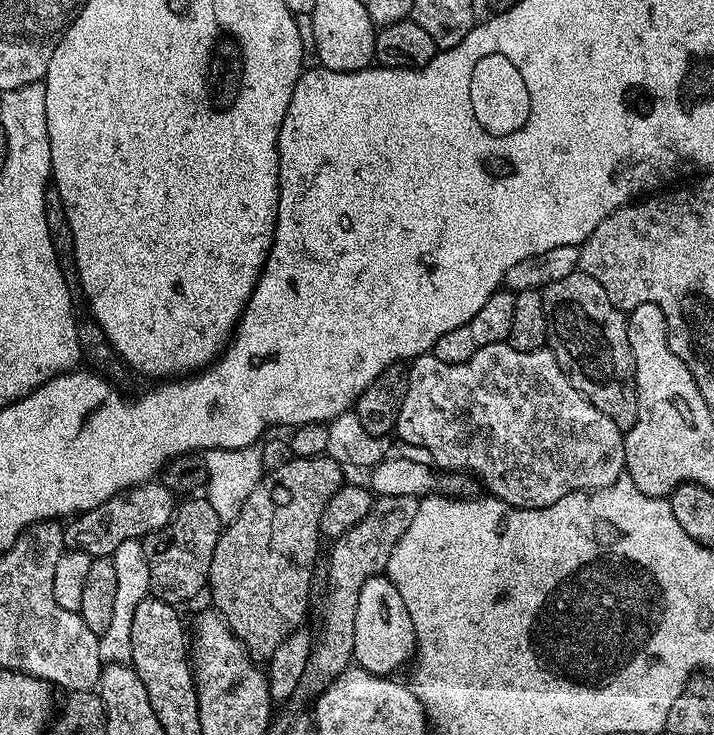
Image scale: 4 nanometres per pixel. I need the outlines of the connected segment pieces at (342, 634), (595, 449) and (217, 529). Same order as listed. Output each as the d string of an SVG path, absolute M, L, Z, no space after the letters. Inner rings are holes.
M414 496L379 497L373 503L370 514L366 514L366 518L362 518L362 522L358 522L358 526L354 526L354 530L346 530L346 534L337 536L331 541L332 553L328 556L328 597L324 600L324 621L320 624L320 636L318 632L318 639L312 645L308 670L302 674L302 682L296 691L295 699L297 701L308 699L311 701L319 696L329 684L332 684L336 676L343 674L347 668L353 667L354 613L358 610L358 594L370 578L381 575L387 569L390 554L394 550L398 538L402 538L402 534L406 534L414 514L418 514L419 505L420 500Z
M505 342L486 346L478 350L474 358L461 364L447 364L436 356L425 354L417 356L408 368L408 389L406 398L402 402L402 410L398 410L398 422L394 429L395 435L400 435L408 444L416 448L425 448L432 455L431 463L437 469L448 472L463 472L471 474L488 487L487 491L496 499L506 502L515 508L545 508L558 502L558 498L566 498L571 492L595 492L597 488L605 488L615 482L624 471L624 432L602 410L598 410L581 394L568 380L568 375L562 370L558 358L552 349L545 346L533 352L520 352L511 344Z
M188 498L172 513L172 520L156 532L143 537L146 550L146 566L150 566L151 595L167 604L183 606L201 591L205 591L210 574L210 558L214 558L214 546L222 531L222 522L214 514L207 498Z

